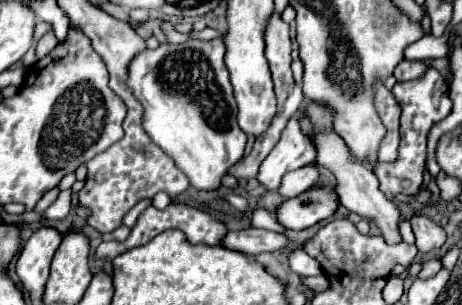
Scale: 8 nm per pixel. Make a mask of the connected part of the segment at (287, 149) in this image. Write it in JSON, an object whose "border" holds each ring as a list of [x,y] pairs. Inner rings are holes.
{"border":[[[297,114],[287,122],[281,142],[271,150],[271,154],[263,160],[257,180],[263,184],[269,192],[277,192],[281,186],[281,180],[287,172],[303,168],[311,162],[315,162],[315,146],[309,138],[305,138],[299,130]]]}

